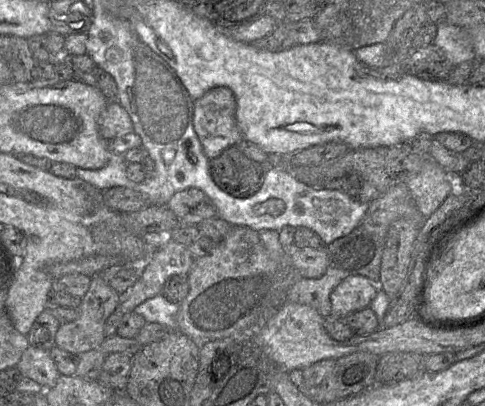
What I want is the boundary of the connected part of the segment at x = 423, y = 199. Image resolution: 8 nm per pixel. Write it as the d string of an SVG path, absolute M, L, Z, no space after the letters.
M428 156L426 163L424 167L421 169L421 171L419 171L414 177L412 177L406 183L408 189L410 190L414 198L414 201L416 202L419 211L423 214L425 218L433 214L438 209L438 207L443 203L443 201L451 194L452 179L453 179L452 174L461 174L461 173L448 173L444 168L442 168Z

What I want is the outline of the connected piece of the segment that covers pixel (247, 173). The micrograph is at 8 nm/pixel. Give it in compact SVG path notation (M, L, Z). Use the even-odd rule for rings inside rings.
M230 146L209 161L214 182L228 194L247 198L263 184L267 167L248 158L238 146Z

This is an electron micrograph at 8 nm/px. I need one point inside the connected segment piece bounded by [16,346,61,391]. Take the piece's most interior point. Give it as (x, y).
(37, 364)

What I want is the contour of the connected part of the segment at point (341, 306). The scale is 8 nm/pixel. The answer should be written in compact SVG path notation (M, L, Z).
M352 275L341 281L330 295L332 315L344 318L367 308L376 297L378 284L362 275Z

